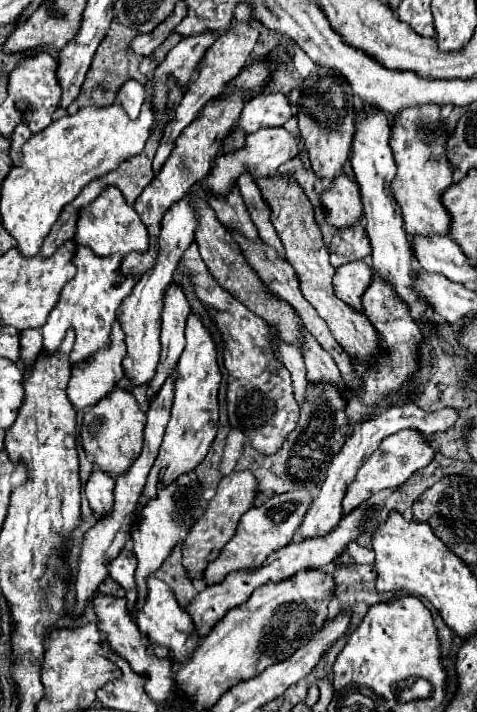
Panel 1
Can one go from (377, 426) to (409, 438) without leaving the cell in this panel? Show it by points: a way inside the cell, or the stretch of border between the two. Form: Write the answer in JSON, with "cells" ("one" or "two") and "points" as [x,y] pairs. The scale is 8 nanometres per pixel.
{"cells":"two","points":[[356,477],[356,473],[368,460],[368,457],[390,435],[399,433],[404,429],[418,429],[418,431],[424,433],[427,440],[432,441]]}

